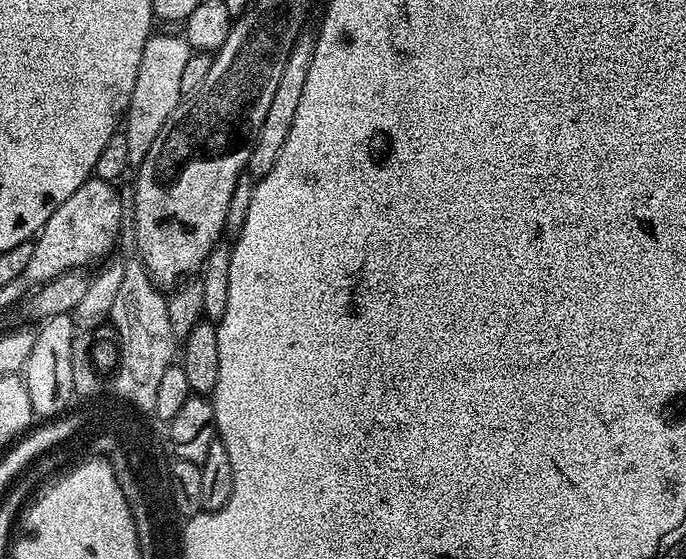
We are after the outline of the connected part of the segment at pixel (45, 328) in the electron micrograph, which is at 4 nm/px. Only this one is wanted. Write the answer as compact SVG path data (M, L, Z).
M71 315L50 316L39 325L30 358L24 367L24 385L26 394L30 394L33 417L55 418L69 411L68 403L74 400L74 370L70 366L73 335Z

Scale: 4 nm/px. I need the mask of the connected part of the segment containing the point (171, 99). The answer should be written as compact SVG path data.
M158 32L148 37L143 47L134 93L128 103L128 111L125 112L124 135L129 147L129 165L138 166L145 160L162 126L169 120L173 110L179 107L184 94L181 90L183 69L191 55L192 49L183 35Z

